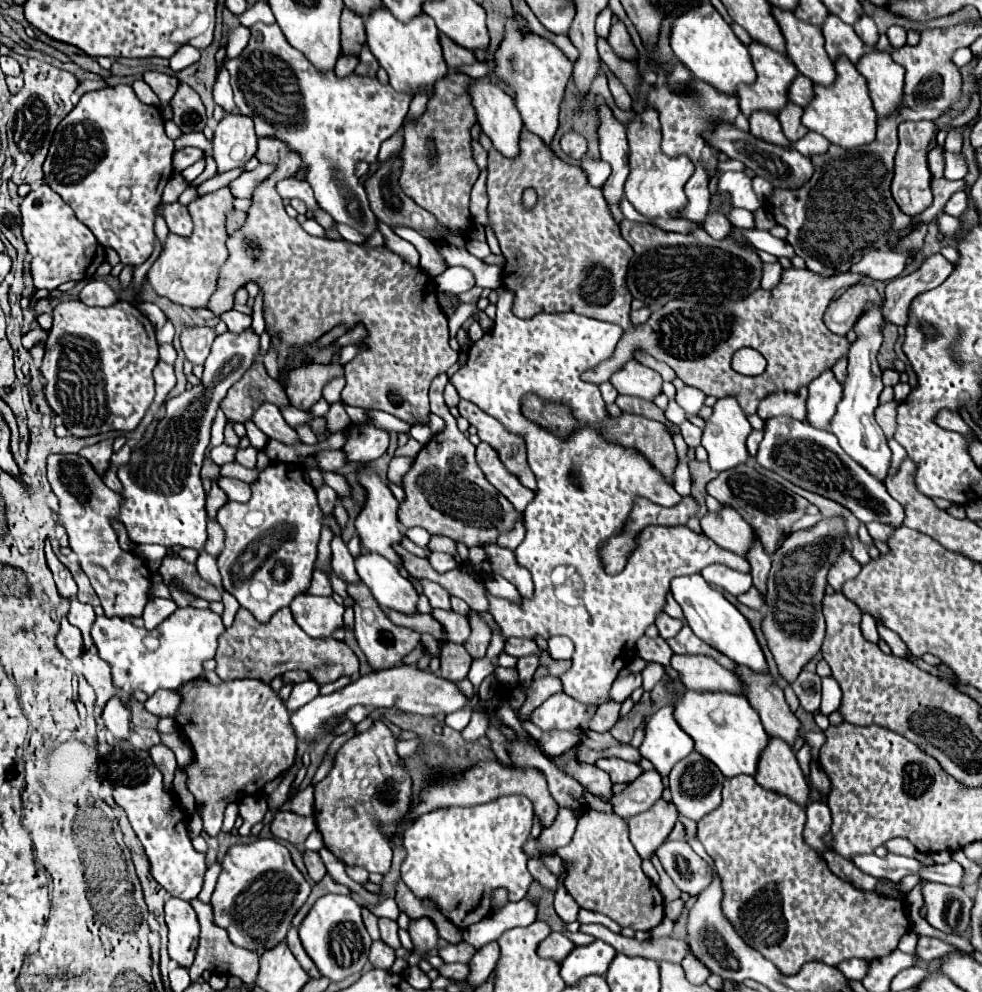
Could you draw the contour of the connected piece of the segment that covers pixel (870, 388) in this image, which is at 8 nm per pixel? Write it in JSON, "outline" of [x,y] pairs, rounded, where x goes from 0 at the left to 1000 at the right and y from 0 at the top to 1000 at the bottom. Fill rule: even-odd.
{"outline":[[[883,308],[879,319],[871,327],[873,343],[867,347],[865,353],[865,377],[858,387],[858,403],[852,409],[852,417],[846,423],[846,435],[852,440],[856,452],[873,466],[877,468],[885,478],[889,478],[895,486],[901,486],[905,470],[907,470],[907,454],[903,450],[901,438],[891,425],[891,411],[895,409],[895,399],[899,395],[899,383],[897,383],[897,369],[893,365],[893,355],[897,351],[899,339],[895,335],[897,329],[897,310],[895,308]]]}

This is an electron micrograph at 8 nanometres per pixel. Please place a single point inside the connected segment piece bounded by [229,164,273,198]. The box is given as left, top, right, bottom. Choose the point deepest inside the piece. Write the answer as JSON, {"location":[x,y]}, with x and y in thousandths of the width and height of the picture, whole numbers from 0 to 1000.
{"location":[246,189]}

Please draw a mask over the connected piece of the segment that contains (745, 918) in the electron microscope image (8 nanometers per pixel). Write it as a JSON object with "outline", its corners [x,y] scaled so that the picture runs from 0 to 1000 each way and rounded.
{"outline":[[[767,782],[738,786],[734,804],[734,810],[710,829],[712,849],[726,865],[728,877],[736,887],[738,905],[734,913],[738,923],[746,929],[755,946],[787,970],[795,982],[812,982],[820,970],[838,970],[842,974],[852,974],[865,966],[887,970],[913,958],[918,944],[926,940],[924,911],[913,905],[897,903],[891,897],[875,897],[850,883],[842,875],[838,861],[818,847],[818,813],[797,800],[775,794]]]}

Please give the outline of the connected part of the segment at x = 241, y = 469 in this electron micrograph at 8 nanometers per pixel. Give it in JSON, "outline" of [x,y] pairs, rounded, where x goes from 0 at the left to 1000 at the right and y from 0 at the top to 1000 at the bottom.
{"outline":[[[264,456],[264,465],[259,473],[253,473],[240,465],[228,468],[225,471],[224,478],[227,481],[235,481],[243,483],[252,488],[256,488],[259,486],[264,477],[268,475],[271,470],[275,467],[274,462],[268,458],[268,456]]]}

